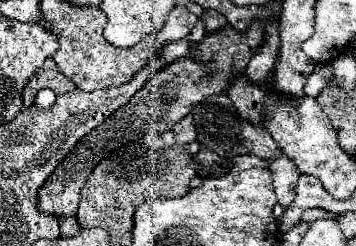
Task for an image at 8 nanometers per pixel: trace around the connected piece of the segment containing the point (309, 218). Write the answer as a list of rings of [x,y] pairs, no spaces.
[[[312,208],[312,210],[304,210],[302,212],[302,218],[300,218],[300,222],[314,222],[314,220],[318,220],[318,218],[332,218],[332,220],[336,220],[338,218],[338,214],[332,214],[332,212],[326,212],[326,210],[316,210],[316,208]]]

